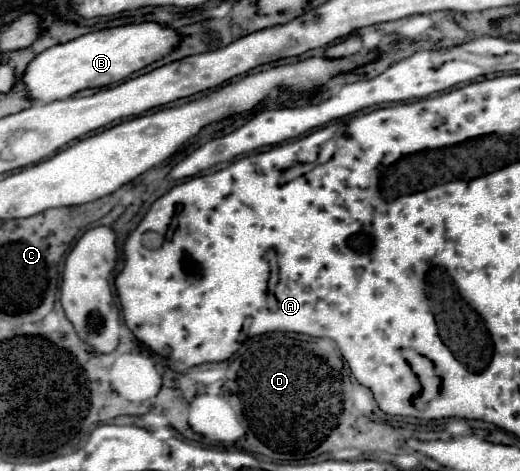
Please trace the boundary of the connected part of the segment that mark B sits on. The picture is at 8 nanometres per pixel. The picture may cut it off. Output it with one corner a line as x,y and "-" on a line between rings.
155,22
127,24
99,32
89,32
71,42
57,44
37,54
25,68
23,84
27,96
35,102
47,104
55,100
65,100
79,90
103,88
129,78
133,72
167,56
179,44
179,40
181,36
175,30

